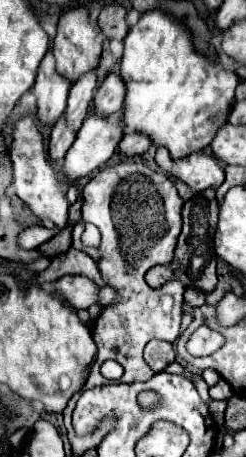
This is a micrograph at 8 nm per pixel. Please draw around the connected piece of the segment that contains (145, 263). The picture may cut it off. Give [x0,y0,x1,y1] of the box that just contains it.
[73,159,185,391]

